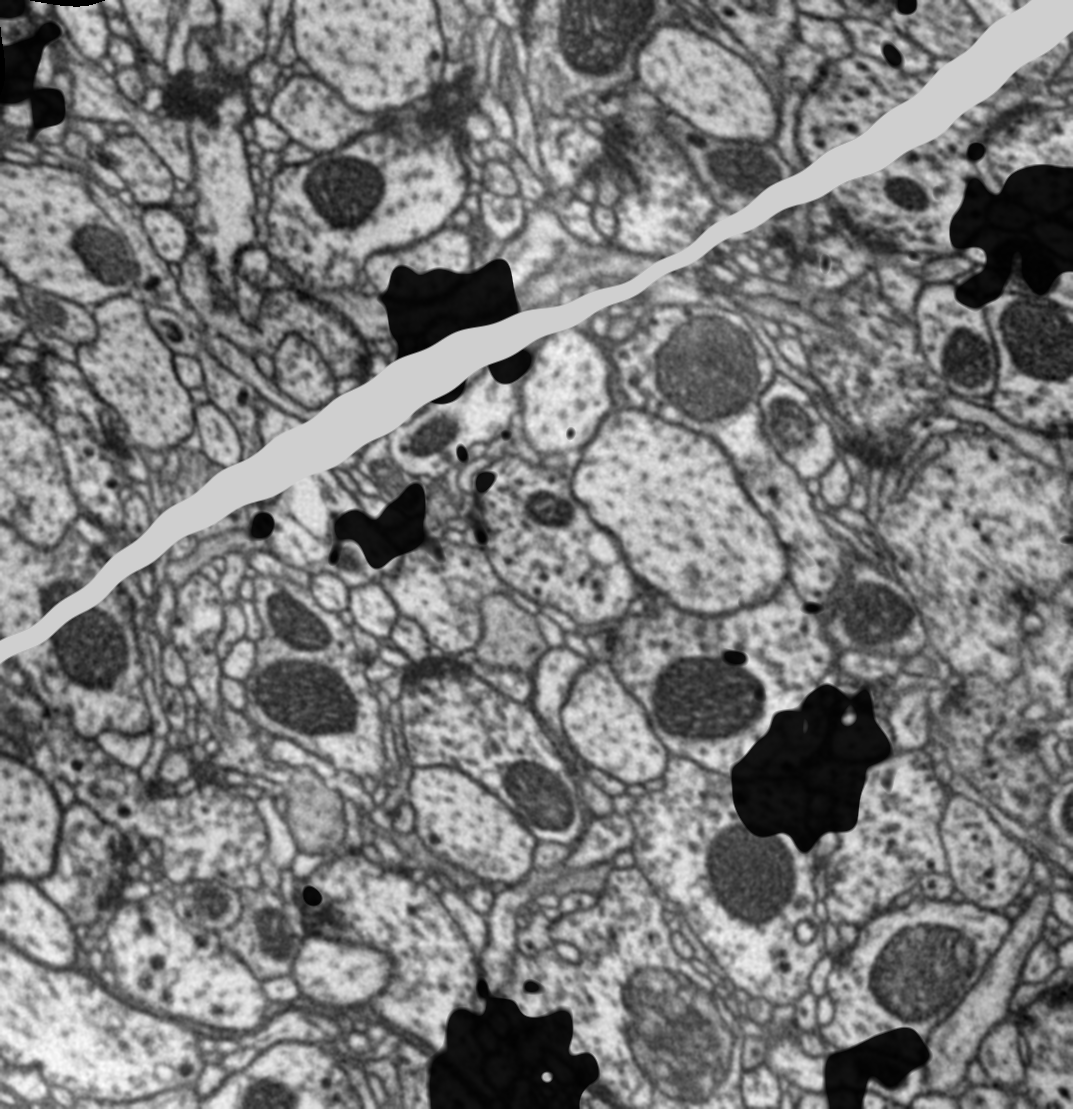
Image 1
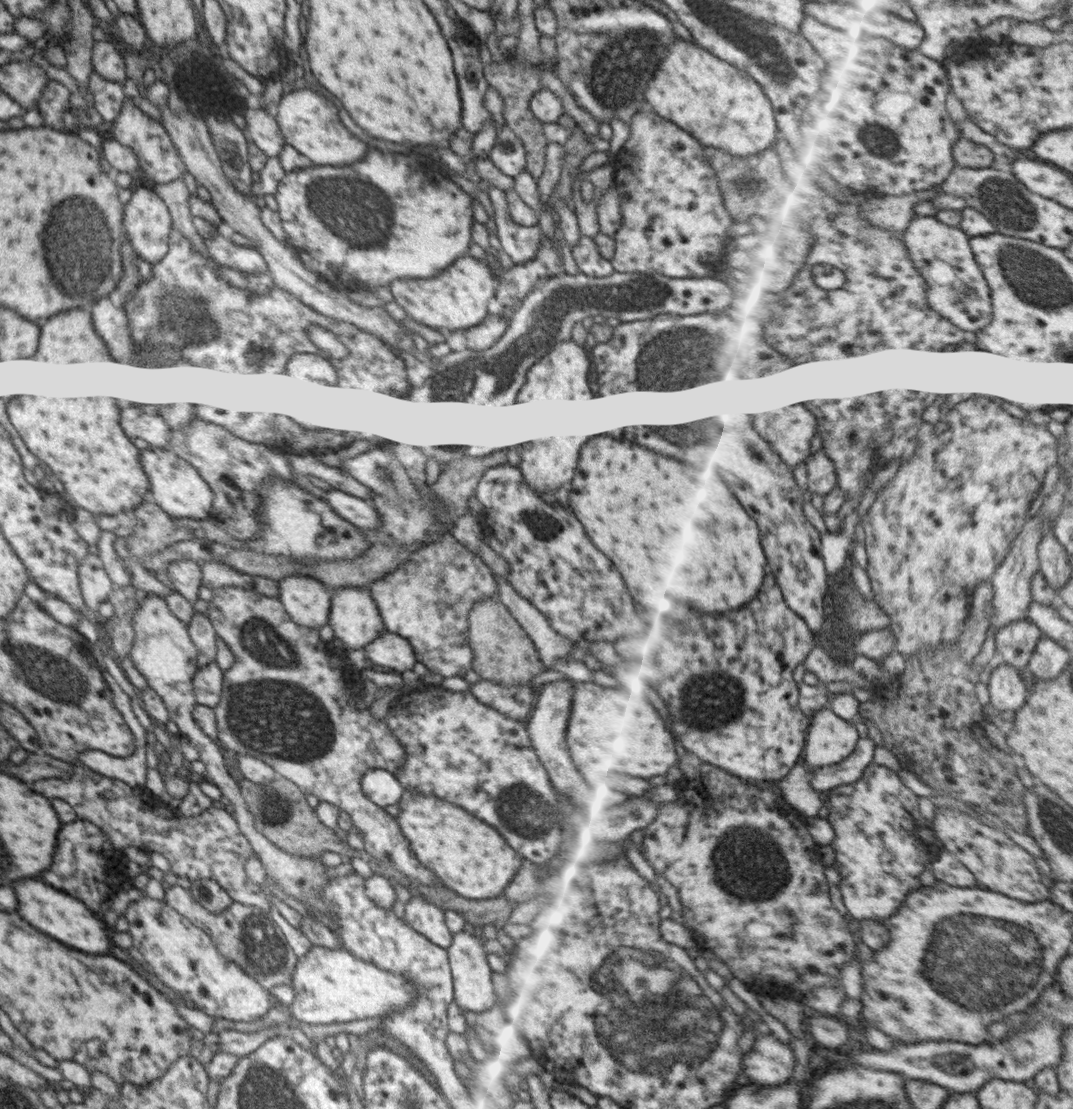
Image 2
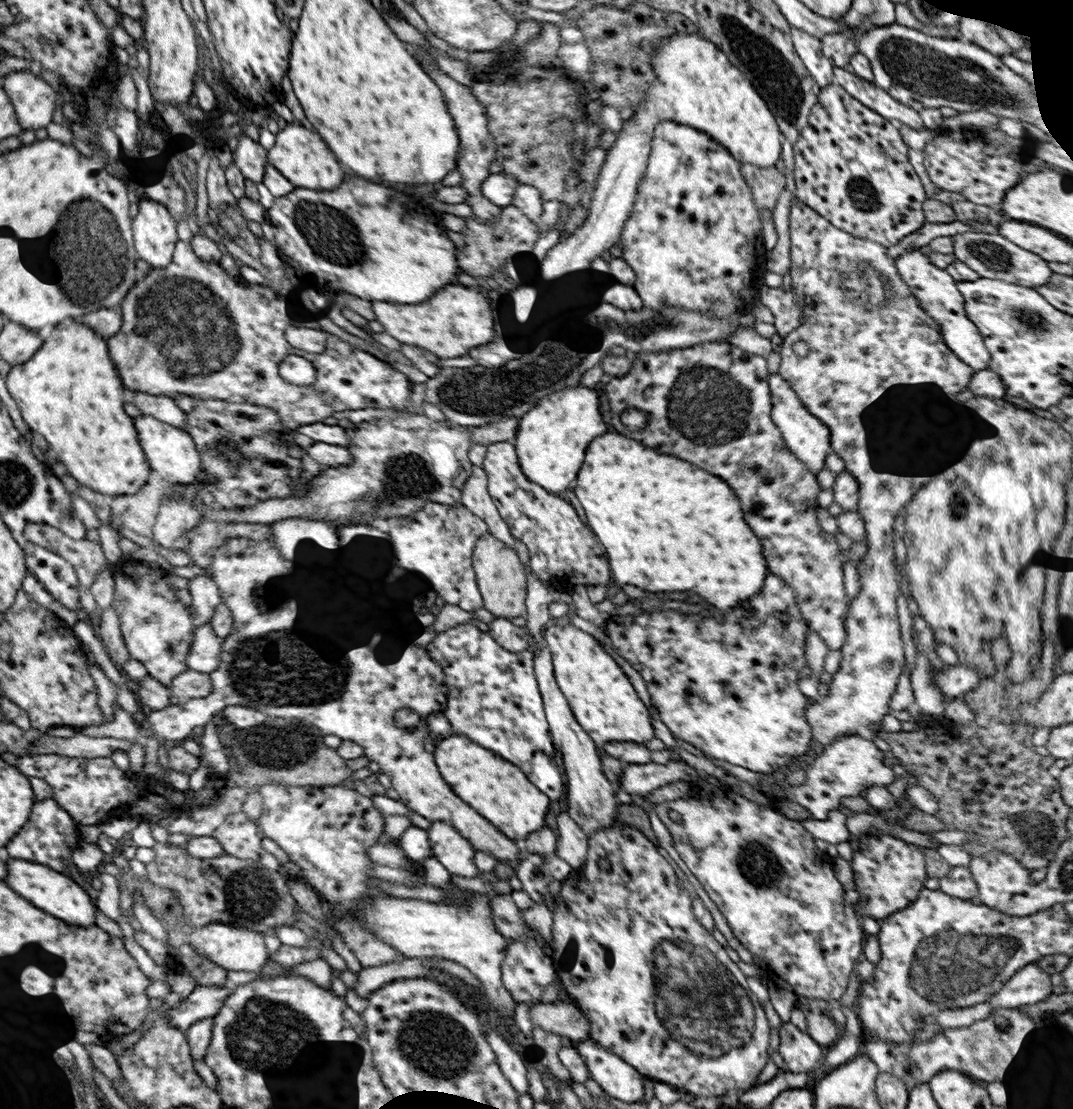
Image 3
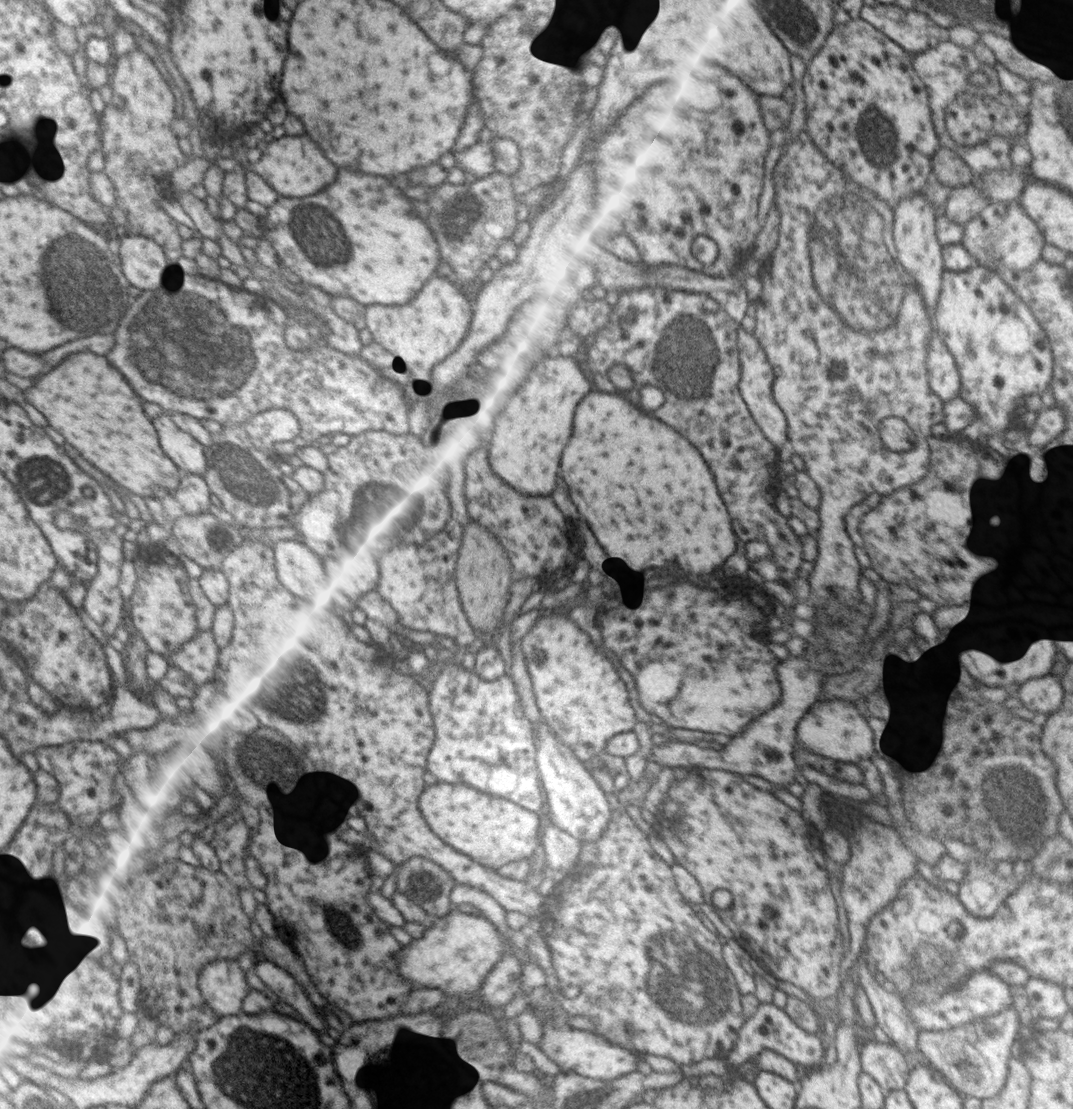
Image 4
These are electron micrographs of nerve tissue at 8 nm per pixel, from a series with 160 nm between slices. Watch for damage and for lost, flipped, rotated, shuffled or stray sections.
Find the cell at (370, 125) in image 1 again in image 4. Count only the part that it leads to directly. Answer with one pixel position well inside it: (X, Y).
(295, 167)

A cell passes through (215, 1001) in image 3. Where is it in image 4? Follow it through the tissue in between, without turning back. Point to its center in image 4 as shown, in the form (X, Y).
(127, 1087)

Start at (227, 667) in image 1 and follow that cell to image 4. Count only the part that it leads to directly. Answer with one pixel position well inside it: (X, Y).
(198, 660)

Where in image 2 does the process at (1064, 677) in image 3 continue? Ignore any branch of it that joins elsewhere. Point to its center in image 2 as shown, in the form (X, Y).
(1017, 642)

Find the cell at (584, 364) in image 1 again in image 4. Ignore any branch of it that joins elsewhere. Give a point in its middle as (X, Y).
(531, 434)

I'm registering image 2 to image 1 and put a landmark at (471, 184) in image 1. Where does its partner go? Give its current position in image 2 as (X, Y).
(496, 217)

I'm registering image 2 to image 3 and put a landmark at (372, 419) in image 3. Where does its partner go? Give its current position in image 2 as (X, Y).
(374, 460)

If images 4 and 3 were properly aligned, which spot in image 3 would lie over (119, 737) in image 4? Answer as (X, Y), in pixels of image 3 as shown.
(108, 747)

